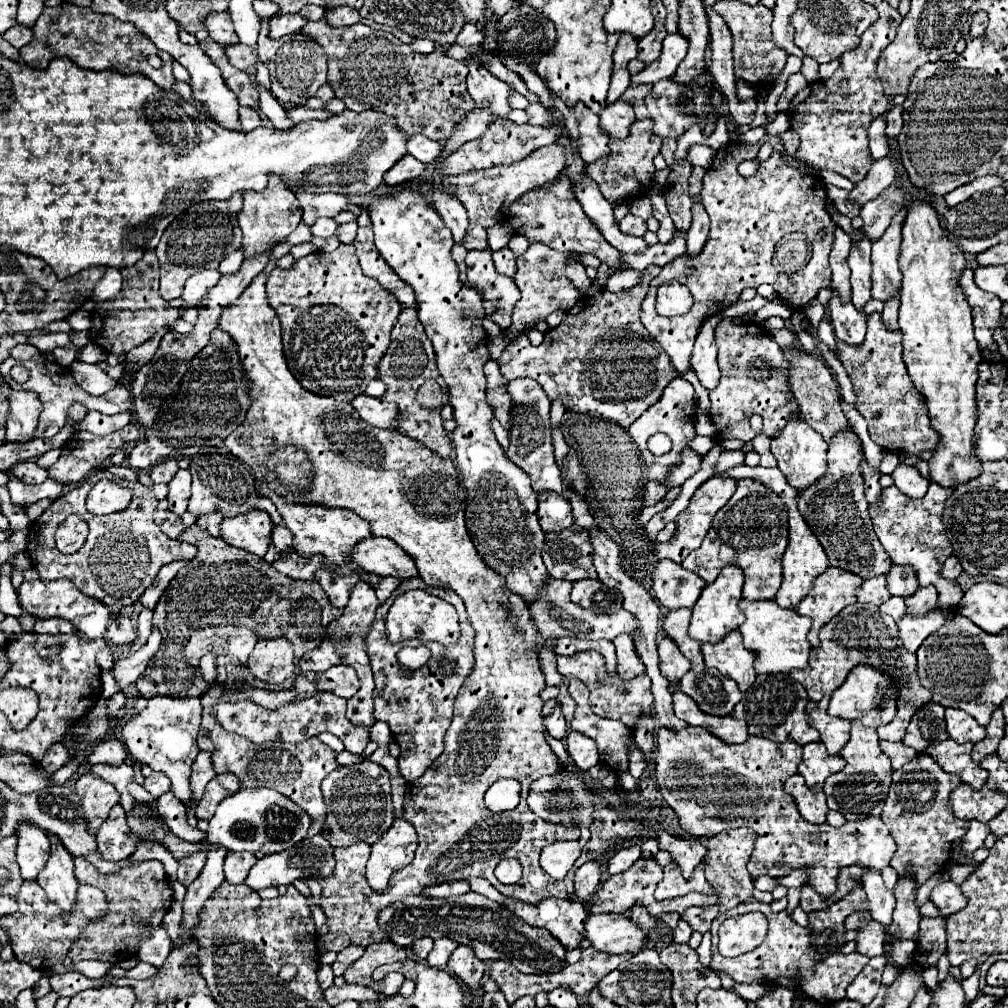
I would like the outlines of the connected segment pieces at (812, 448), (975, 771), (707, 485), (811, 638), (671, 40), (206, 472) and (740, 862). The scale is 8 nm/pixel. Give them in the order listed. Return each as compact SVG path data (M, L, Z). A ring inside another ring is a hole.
M792 414L788 424L784 426L782 434L772 438L772 446L770 446L772 454L778 460L778 468L782 470L782 474L786 476L788 484L794 488L806 488L812 482L816 482L824 472L826 472L826 452L828 452L828 444L826 440L814 430L810 428L800 414Z
M952 738L938 742L936 746L928 746L924 750L928 756L932 756L946 772L958 774L962 778L962 782L974 786L976 790L980 790L986 782L988 772L984 768L980 768L972 758L972 742L966 744L958 744Z
M714 474L704 484L700 484L698 490L692 496L688 508L682 514L678 514L678 518L676 518L676 526L678 526L676 530L678 532L672 536L670 542L664 542L664 544L656 542L656 548L654 548L656 554L660 558L682 562L692 550L696 550L702 544L702 540L704 540L704 536L706 536L706 532L708 532L708 528L712 524L712 516L730 500L730 496L734 494L734 488L736 488L736 480L726 476L726 474Z
M828 566L826 572L822 572L810 588L808 596L798 604L798 614L812 618L812 628L808 632L808 642L812 646L818 646L818 632L820 628L832 620L842 608L856 602L856 590L862 586L862 578L854 572L846 572L836 566Z
M680 32L668 34L664 38L664 48L662 48L662 54L660 54L658 62L650 64L650 68L632 76L632 84L654 84L658 80L666 80L666 78L674 76L678 64L686 56L686 52L688 52L686 36L682 36Z
M194 454L190 460L190 474L192 474L192 496L188 502L188 512L192 512L194 516L202 516L214 510L220 510L224 516L236 516L238 512L260 508L274 518L274 524L282 524L276 506L266 496L260 496L256 492L254 472L246 462L224 454Z
M734 828L734 830L724 830L712 838L706 840L706 880L716 888L720 900L716 906L710 908L690 908L682 914L682 920L688 920L688 924L698 930L700 934L710 930L710 924L716 916L724 914L726 910L732 910L734 906L738 906L740 902L746 902L752 892L754 892L754 884L752 878L746 870L746 862L754 850L754 832L750 832L750 828Z

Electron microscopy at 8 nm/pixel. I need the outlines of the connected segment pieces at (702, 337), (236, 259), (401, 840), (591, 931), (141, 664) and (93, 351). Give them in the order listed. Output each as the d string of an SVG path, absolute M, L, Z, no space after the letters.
M711 316L700 328L700 334L696 336L696 344L694 344L694 352L692 352L692 368L698 376L698 380L702 382L704 388L716 388L718 380L720 380L720 370L716 364L716 344L714 344L714 327L722 316Z
M238 250L238 252L232 252L230 256L226 256L226 260L220 264L220 272L222 274L234 274L234 272L238 272L238 268L240 268L240 264L242 264L242 260L244 260L244 256L242 256L242 250Z
M402 816L394 820L388 832L372 846L370 860L366 864L368 884L380 892L388 886L388 878L398 868L404 868L414 858L418 844L416 828Z
M590 914L584 928L590 944L602 952L636 954L646 946L646 936L642 936L640 928L630 924L628 914Z
M154 626L152 632L150 632L148 642L140 650L136 650L132 656L122 658L122 660L116 662L114 676L116 676L116 680L118 680L118 684L122 688L128 686L128 684L132 684L132 682L136 682L144 674L144 670L148 668L150 660L156 656L160 644L162 644L162 636L160 636L158 628Z
M90 342L83 348L78 360L88 362L88 364L96 364L96 362L100 362L104 358L106 358L106 351L101 346Z

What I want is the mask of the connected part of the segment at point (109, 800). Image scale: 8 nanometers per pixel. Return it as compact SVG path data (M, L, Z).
M92 772L82 774L76 780L74 790L80 796L84 818L90 832L96 832L100 824L106 820L110 808L120 802L120 792Z

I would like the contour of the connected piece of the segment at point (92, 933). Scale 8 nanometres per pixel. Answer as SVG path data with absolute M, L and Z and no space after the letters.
M84 856L74 858L76 878L80 884L92 884L100 888L108 898L108 914L94 924L88 924L82 936L72 944L68 956L72 962L80 960L102 960L110 964L118 964L126 958L132 958L138 950L138 932L134 924L138 920L150 920L150 924L160 924L166 910L170 908L172 896L168 886L168 876L164 872L164 864L160 860L144 860L120 868L114 874L102 874L94 864L90 864Z

